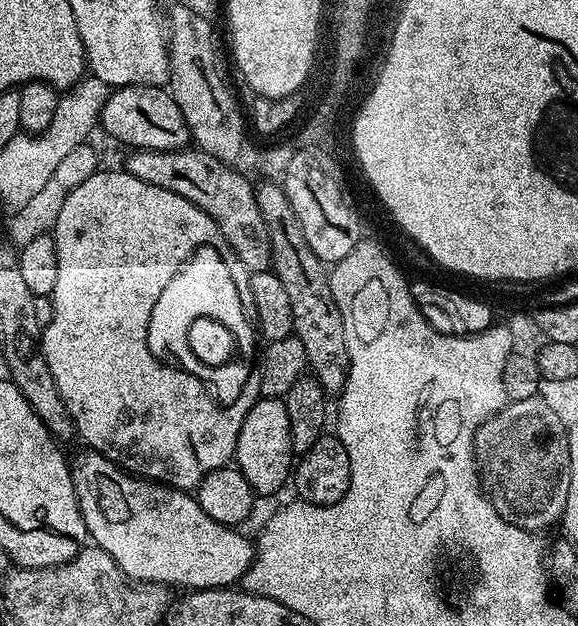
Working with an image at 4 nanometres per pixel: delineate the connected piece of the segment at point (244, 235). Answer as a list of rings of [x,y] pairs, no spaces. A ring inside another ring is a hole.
[[[196,147],[172,149],[170,153],[138,149],[130,154],[123,165],[124,172],[135,175],[135,179],[143,179],[143,183],[175,191],[175,195],[183,195],[183,199],[195,203],[195,207],[199,207],[217,224],[223,239],[249,273],[258,273],[272,266],[271,239],[267,235],[263,215],[259,215],[255,185],[248,181],[250,178],[244,172],[202,153]]]

